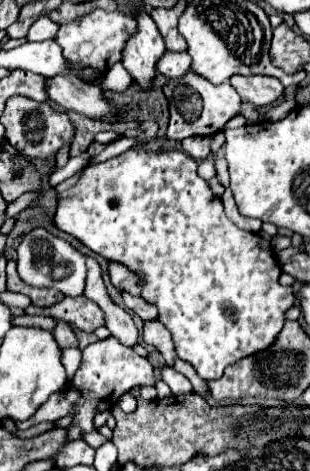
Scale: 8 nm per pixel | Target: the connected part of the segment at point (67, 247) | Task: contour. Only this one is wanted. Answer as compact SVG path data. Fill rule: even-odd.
M35 228L27 236L23 236L21 244L17 246L17 272L29 286L55 288L65 296L79 296L83 292L87 268L85 256L77 252L69 242L47 232L45 228Z

